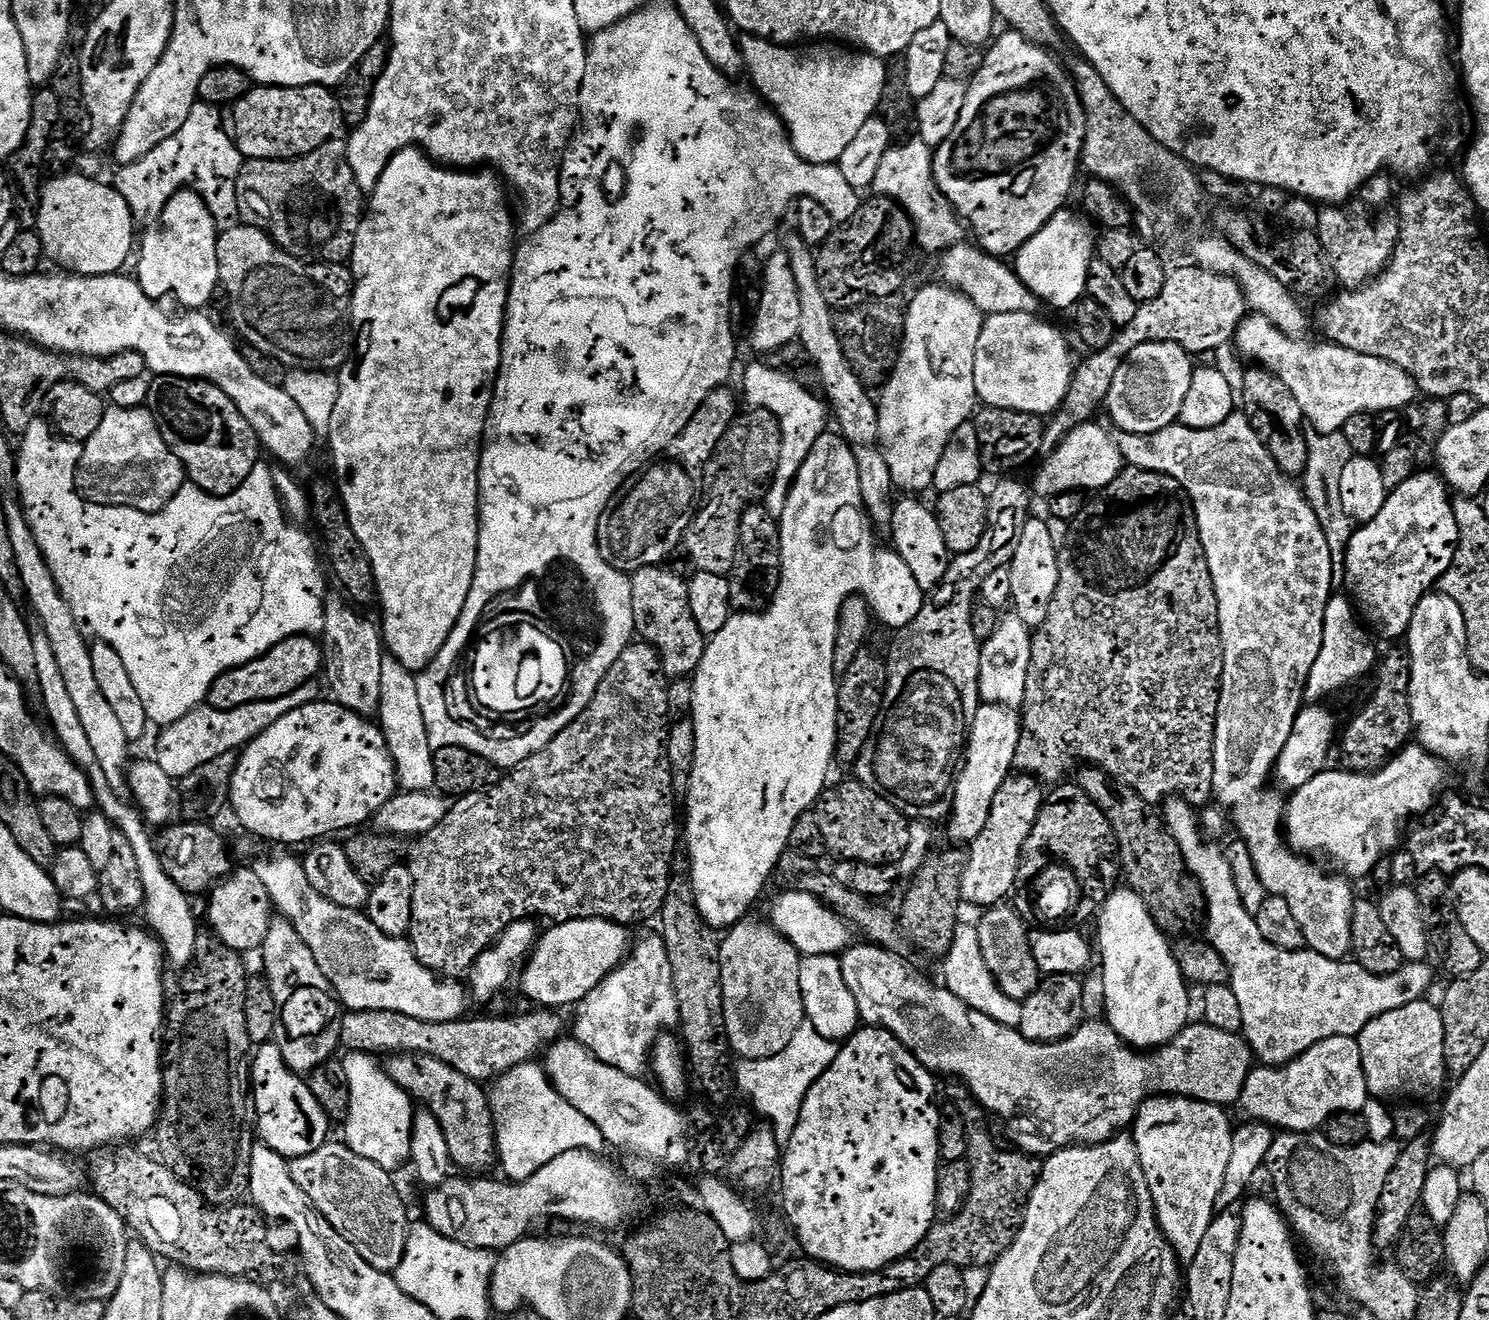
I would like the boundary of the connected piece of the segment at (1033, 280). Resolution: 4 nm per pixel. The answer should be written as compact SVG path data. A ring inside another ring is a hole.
M1068 211L1055 212L1048 224L1020 247L1014 256L1014 267L1018 278L1022 278L1028 289L1047 307L1049 304L1052 308L1072 310L1086 296L1098 240L1094 232L1092 236L1093 225L1079 211Z

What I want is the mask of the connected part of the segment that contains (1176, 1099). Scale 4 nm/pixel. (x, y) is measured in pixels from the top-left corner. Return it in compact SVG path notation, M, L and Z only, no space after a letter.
M1160 1094L1155 1098L1145 1099L1136 1113L1134 1139L1140 1165L1146 1174L1146 1182L1150 1186L1150 1194L1156 1207L1156 1220L1180 1262L1191 1262L1194 1254L1198 1254L1198 1246L1202 1246L1202 1238L1206 1238L1206 1230L1210 1230L1212 1217L1218 1211L1216 1199L1226 1178L1234 1131L1234 1124L1228 1121L1224 1112L1227 1111L1219 1104L1204 1104L1186 1096Z

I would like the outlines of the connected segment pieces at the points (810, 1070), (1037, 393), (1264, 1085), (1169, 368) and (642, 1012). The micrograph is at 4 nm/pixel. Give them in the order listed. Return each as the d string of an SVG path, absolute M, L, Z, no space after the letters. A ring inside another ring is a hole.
M805 1022L798 1026L798 1034L790 1038L790 1046L782 1054L765 1060L740 1060L734 1068L734 1084L743 1099L751 1104L755 1115L771 1124L776 1141L787 1145L798 1126L804 1099L814 1082L834 1062L838 1051L837 1041L824 1040L814 1026Z
M1019 312L988 316L985 319L982 334L978 338L978 350L974 354L974 386L981 405L1032 412L1044 418L1047 412L1055 413L1063 404L1072 386L1074 359L1063 334L1040 318L1031 312Z
M1331 1036L1306 1050L1297 1060L1283 1066L1256 1066L1246 1078L1238 1101L1238 1108L1252 1122L1263 1122L1285 1132L1315 1132L1339 1112L1363 1113L1370 1097L1366 1074L1362 1070L1359 1039L1351 1036Z
M1154 341L1138 346L1122 362L1114 376L1106 401L1108 416L1119 431L1149 436L1177 423L1182 414L1182 402L1190 394L1194 371L1193 357L1182 346L1168 341Z
M663 935L644 936L635 941L625 961L615 968L597 988L575 1005L574 1039L586 1046L606 1066L614 1066L627 1076L643 1077L650 1064L656 1037L678 1024L678 1002L674 998L674 982L670 958L666 958Z

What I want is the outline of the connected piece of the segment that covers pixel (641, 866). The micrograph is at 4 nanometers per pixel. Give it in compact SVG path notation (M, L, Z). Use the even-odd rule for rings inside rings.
M633 642L628 645L626 650L622 650L622 654L618 658L618 662L614 662L614 666L610 666L610 670L606 674L606 678L602 679L601 685L598 686L597 693L594 698L586 706L586 710L574 718L566 726L560 734L558 734L552 742L542 750L538 750L538 754L534 754L530 758L526 758L526 762L522 762L517 768L511 769L500 781L492 788L486 788L483 792L471 792L468 796L461 796L449 807L446 818L442 822L438 822L438 826L434 826L434 830L427 832L425 836L419 837L411 845L410 855L406 861L410 874L414 878L414 914L412 915L412 930L410 933L411 951L416 953L416 959L420 964L426 966L431 972L435 972L441 978L460 978L460 975L467 973L475 964L476 959L484 953L487 948L491 948L496 943L504 929L515 920L527 920L529 918L537 918L536 916L545 916L548 922L563 922L566 920L612 920L615 924L623 924L625 926L633 926L639 920L648 920L659 917L660 907L664 905L665 898L668 897L668 882L674 875L674 861L677 859L676 853L676 832L678 836L678 820L676 824L676 804L674 793L672 790L672 775L670 774L670 766L668 765L668 732L670 727L670 716L668 708L667 694L669 681L664 675L663 668L660 667L660 656L651 644L643 642Z

